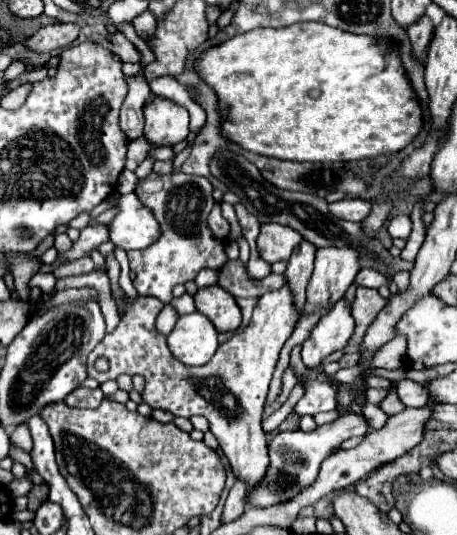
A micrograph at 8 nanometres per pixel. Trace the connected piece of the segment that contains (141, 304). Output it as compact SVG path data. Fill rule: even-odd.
M284 284L276 292L264 294L254 308L248 328L220 344L212 360L204 366L182 366L170 354L166 336L158 334L154 326L162 308L164 304L150 296L138 296L134 304L128 302L128 310L118 328L92 350L88 358L88 376L102 384L106 380L114 380L118 374L142 374L146 378L142 400L148 406L162 408L184 418L190 418L192 414L204 416L210 422L210 432L216 436L224 456L228 458L236 480L242 480L246 490L260 486L270 466L268 442L262 430L262 406L268 396L278 354L300 320L300 312L294 308L294 294L290 292L290 286ZM100 356L108 358L108 372L96 370L94 364Z

